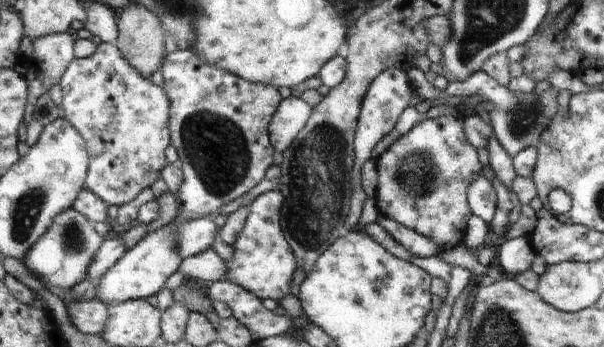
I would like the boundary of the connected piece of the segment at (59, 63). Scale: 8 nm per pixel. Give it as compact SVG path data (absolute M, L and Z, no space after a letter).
M69 32L61 34L49 34L43 38L34 39L35 53L33 60L30 62L30 68L26 74L30 86L30 93L27 96L27 106L25 106L25 120L27 130L26 143L30 147L34 147L41 138L44 131L44 125L34 118L37 102L41 96L45 96L53 86L61 83L64 74L69 70L71 63L78 57L77 50L75 50L75 37L71 36Z

